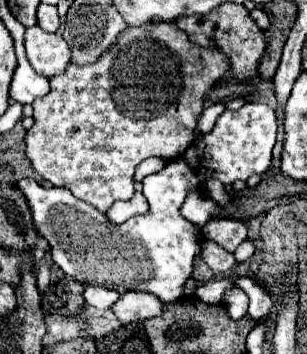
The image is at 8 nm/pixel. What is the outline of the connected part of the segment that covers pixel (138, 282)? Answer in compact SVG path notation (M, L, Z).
M245 103L237 111L223 111L211 133L199 137L185 155L143 179L143 195L149 199L151 209L147 215L131 217L121 225L111 223L89 203L75 199L69 189L43 187L35 179L17 181L17 189L27 197L33 223L49 241L53 261L67 277L85 285L103 285L117 293L129 289L147 291L159 297L159 301L175 303L185 293L185 283L193 275L191 263L197 255L193 223L179 213L189 185L203 185L209 177L231 185L235 181L247 181L255 173L267 173L275 135L277 117L267 105Z

